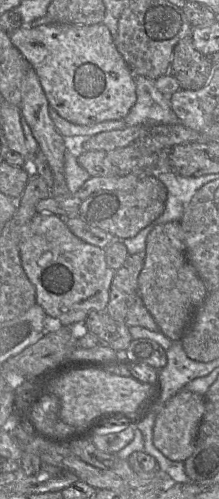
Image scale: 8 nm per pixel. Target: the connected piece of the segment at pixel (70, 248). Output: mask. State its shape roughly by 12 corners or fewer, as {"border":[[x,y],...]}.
{"border":[[37,212],[19,253],[36,303],[62,326],[106,312],[105,249]]}

